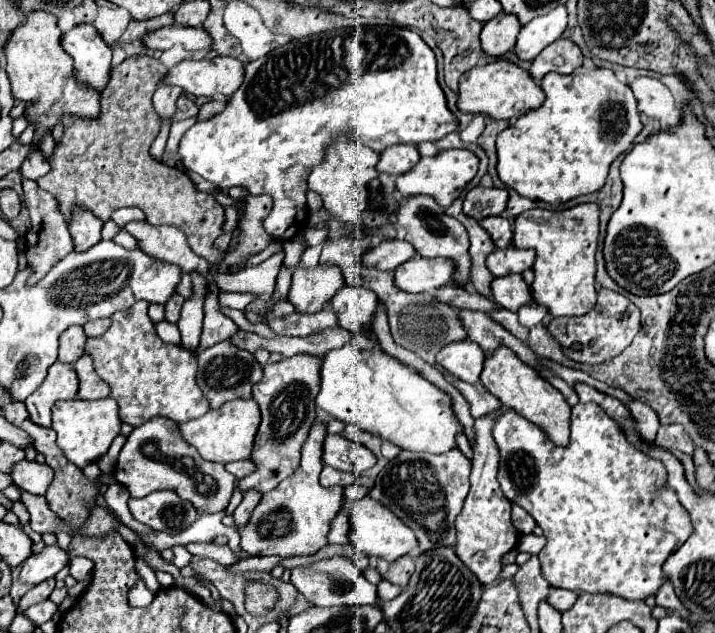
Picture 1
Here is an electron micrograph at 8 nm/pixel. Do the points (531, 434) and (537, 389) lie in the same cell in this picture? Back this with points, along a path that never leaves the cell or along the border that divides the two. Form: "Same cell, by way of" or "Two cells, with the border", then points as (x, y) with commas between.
Two cells, with the border (512, 410), (526, 417), (529, 421), (536, 423), (541, 429), (544, 429), (545, 434), (557, 445)

